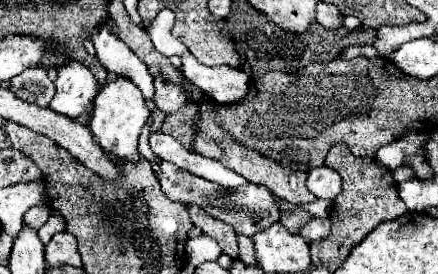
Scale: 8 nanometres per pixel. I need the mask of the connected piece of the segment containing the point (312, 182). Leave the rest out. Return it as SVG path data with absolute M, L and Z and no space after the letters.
M320 166L320 168L314 168L308 172L306 186L316 198L334 200L342 192L342 178L332 168Z

